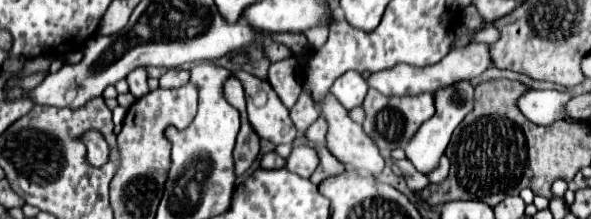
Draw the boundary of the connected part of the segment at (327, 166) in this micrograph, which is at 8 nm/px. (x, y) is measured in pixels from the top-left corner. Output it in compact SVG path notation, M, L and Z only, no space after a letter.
M318 149L318 157L320 157L320 165L318 165L318 169L310 175L310 181L314 183L314 185L318 185L320 181L324 181L326 177L332 177L332 175L338 175L338 173L342 173L344 171L344 165L328 151L328 149Z

